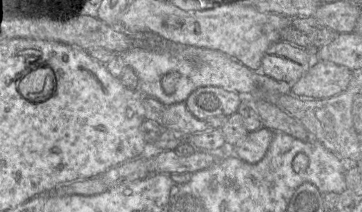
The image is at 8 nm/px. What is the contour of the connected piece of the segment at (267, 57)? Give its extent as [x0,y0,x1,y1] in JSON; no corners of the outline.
[261,41,312,84]

